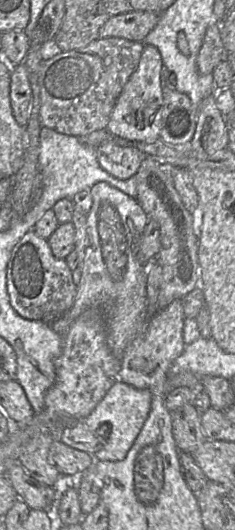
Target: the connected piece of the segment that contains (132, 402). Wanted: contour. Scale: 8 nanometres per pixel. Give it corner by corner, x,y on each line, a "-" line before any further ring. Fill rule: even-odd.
117,380
93,411
84,419
74,423
83,424
91,432
97,432
101,428
102,435
107,435
102,449
92,455
95,461
117,462
125,459
149,415
151,398
149,390
137,389

